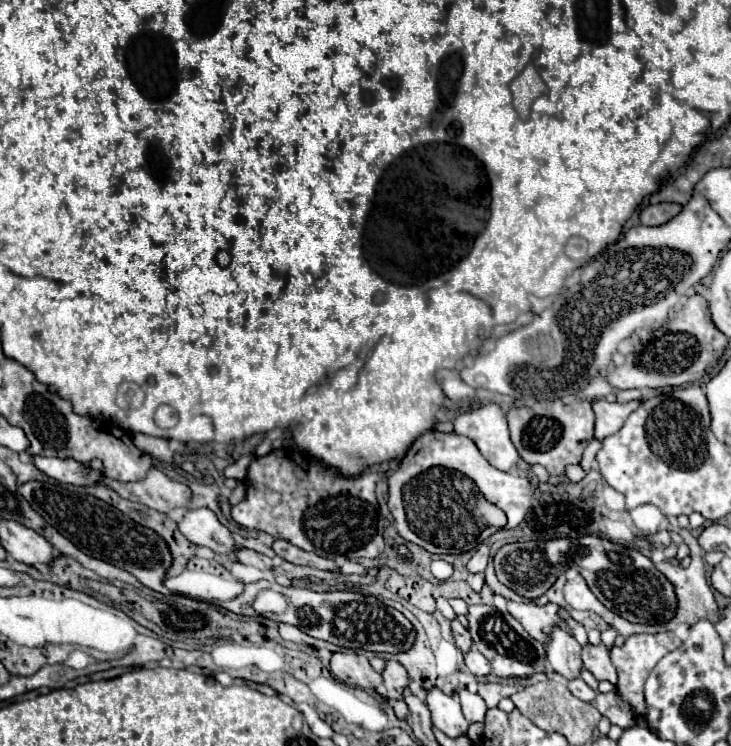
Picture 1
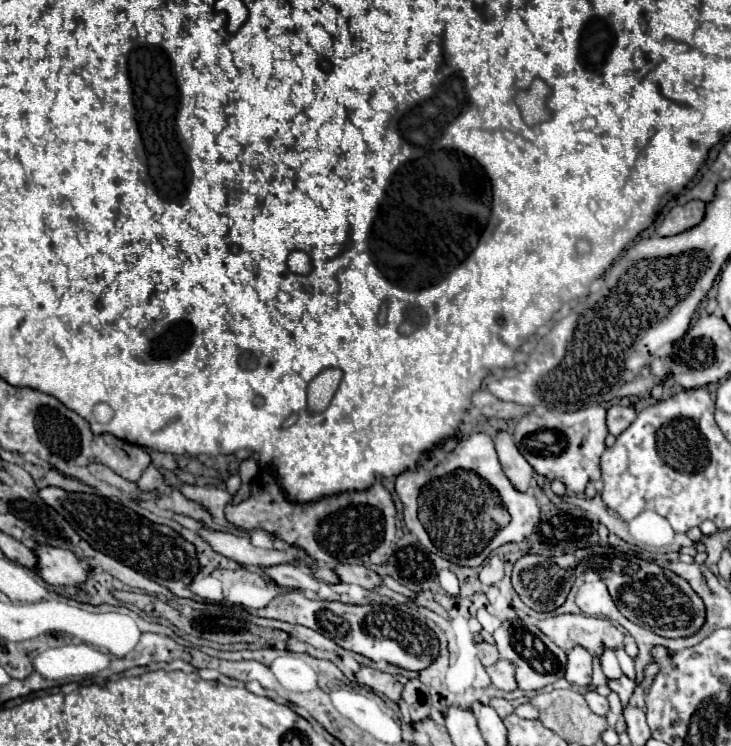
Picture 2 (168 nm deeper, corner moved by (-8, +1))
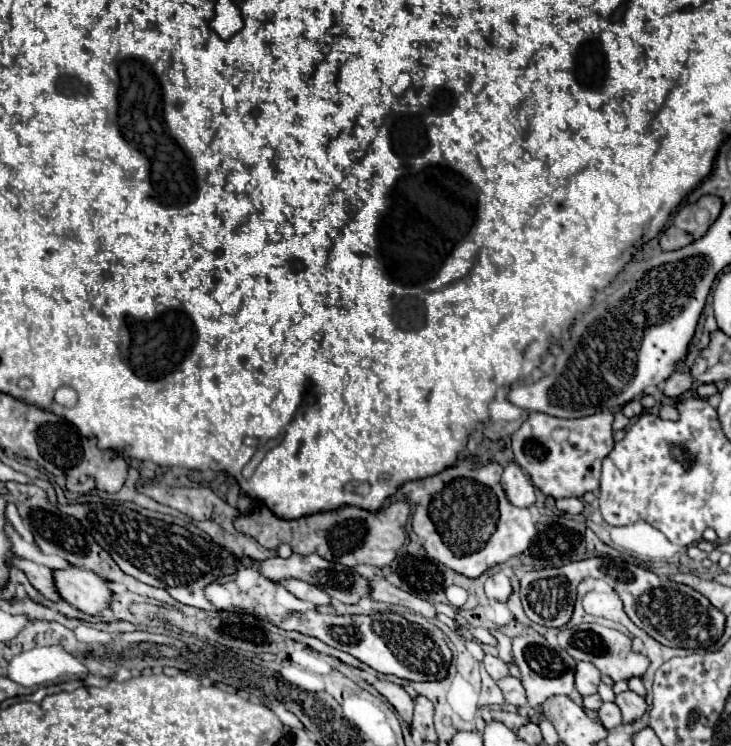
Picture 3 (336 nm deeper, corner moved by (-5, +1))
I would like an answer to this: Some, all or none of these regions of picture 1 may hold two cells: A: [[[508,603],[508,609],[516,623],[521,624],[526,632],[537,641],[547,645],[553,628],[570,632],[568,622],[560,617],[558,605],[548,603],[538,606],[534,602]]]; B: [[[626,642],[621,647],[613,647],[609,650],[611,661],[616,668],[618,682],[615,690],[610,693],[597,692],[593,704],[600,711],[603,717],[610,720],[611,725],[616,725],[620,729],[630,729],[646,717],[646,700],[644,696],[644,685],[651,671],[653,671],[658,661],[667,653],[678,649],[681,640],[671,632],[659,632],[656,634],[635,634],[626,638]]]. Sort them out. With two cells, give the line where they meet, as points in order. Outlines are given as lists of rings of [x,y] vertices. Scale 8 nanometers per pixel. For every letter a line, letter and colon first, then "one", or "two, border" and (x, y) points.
A: one
B: two, border (616, 689), (629, 705), (640, 721)

